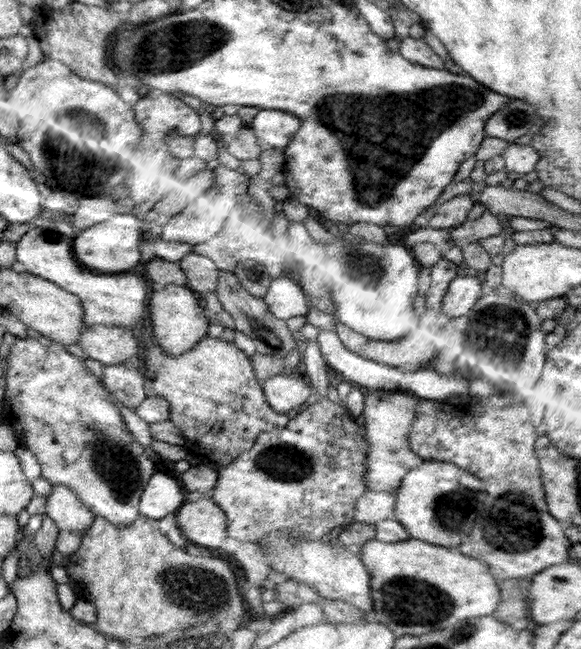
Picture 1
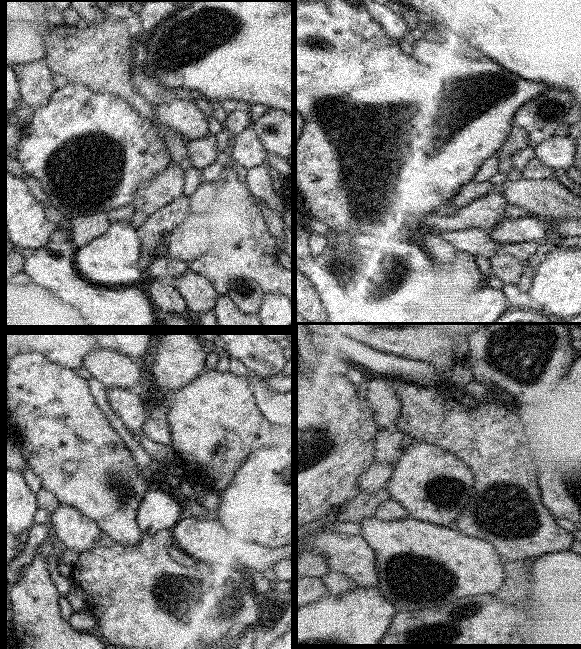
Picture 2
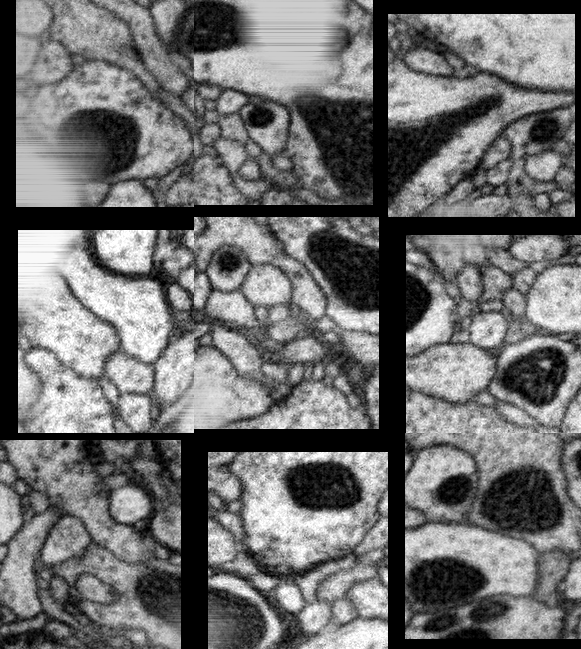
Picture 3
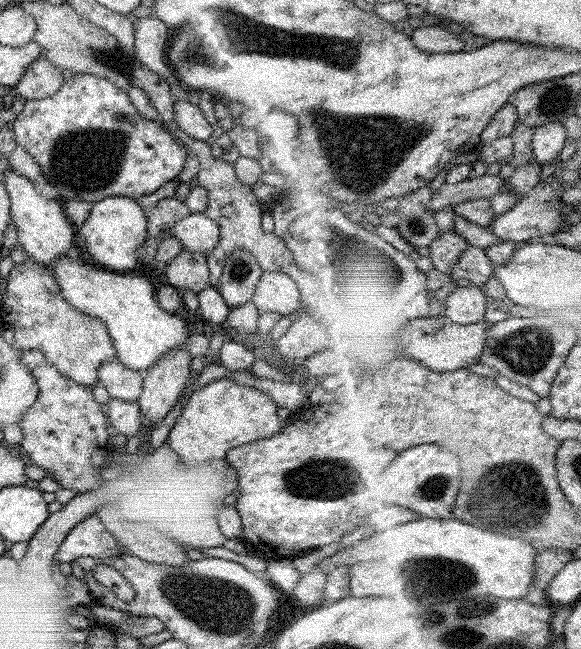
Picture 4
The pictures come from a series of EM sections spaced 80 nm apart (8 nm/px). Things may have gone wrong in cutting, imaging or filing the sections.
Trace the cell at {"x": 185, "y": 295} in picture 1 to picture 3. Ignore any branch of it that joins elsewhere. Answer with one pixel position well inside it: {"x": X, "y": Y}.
{"x": 176, "y": 365}

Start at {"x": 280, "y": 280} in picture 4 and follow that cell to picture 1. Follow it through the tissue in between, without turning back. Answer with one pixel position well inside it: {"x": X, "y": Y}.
{"x": 285, "y": 298}

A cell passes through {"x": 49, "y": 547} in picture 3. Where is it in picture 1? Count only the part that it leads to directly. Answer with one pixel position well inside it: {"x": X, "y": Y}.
{"x": 68, "y": 514}

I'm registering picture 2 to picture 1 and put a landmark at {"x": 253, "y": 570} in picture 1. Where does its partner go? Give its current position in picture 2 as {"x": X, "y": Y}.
{"x": 257, "y": 568}

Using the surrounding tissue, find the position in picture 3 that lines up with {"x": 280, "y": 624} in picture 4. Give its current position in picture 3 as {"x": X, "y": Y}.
{"x": 291, "y": 642}

